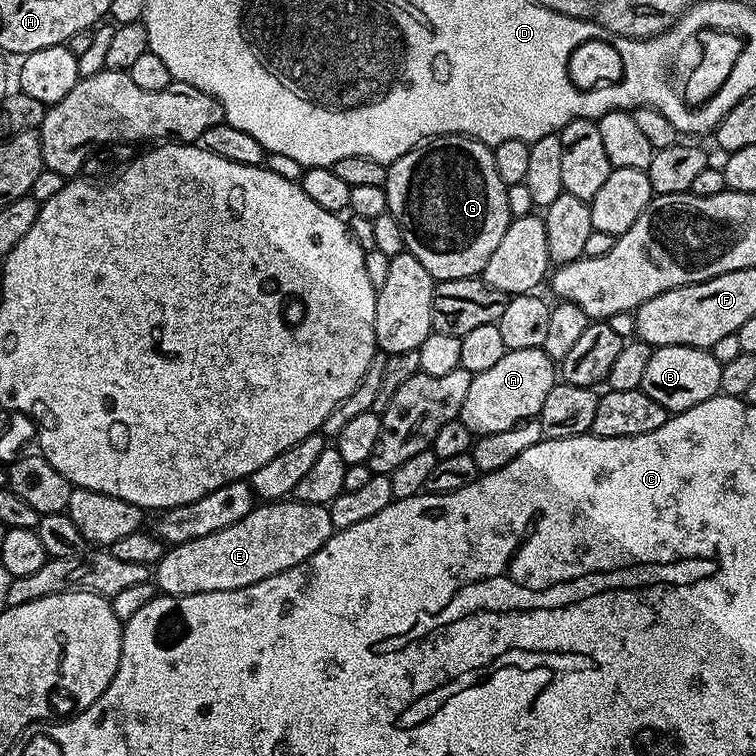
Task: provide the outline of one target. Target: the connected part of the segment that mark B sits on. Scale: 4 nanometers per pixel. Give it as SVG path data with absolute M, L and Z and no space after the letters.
M662 346L653 347L650 362L643 371L640 391L650 394L658 406L665 408L669 414L685 412L691 406L698 406L698 402L706 402L720 392L722 370L711 351L707 348L694 346Z

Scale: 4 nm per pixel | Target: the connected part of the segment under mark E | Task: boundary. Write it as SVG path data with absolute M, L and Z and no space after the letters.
M285 498L279 502L261 503L252 510L256 516L245 511L240 516L244 524L236 520L234 526L226 526L228 532L218 530L220 536L206 534L206 538L171 545L154 566L156 588L165 596L189 596L254 586L254 582L262 582L262 578L286 570L284 564L298 566L306 562L306 558L317 552L334 531L329 509L323 504Z

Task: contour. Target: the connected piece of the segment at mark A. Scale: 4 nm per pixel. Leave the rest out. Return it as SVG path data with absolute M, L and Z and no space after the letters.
M543 348L507 351L495 366L473 377L458 418L474 434L484 435L539 417L546 394L558 382L556 368Z

